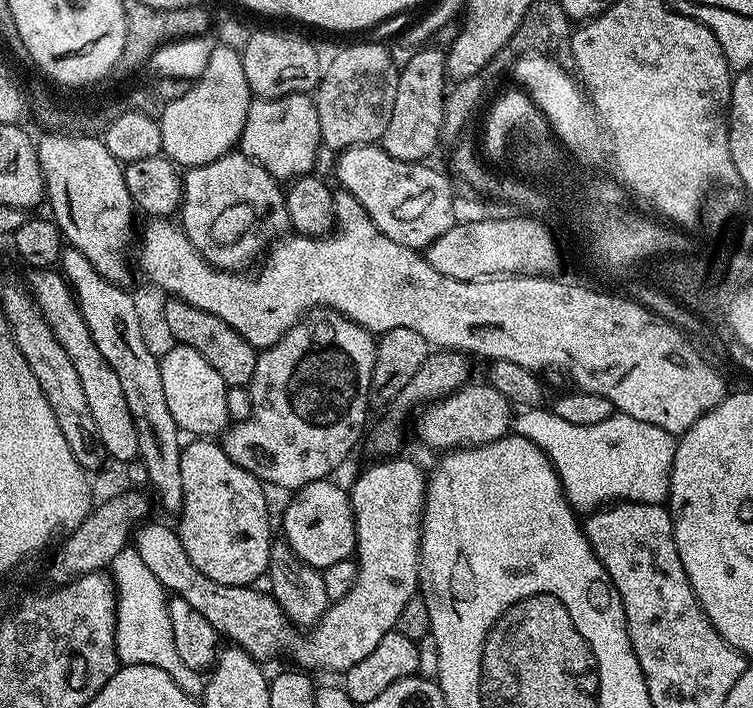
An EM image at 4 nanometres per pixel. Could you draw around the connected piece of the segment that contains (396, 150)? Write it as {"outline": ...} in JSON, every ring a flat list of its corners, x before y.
{"outline":[[424,46,413,51,409,58,398,72,398,86,394,94,394,114,390,114,390,126,386,126,382,146,386,154,398,158,402,162,424,162,429,159,428,155,436,148,436,143,441,143,443,130,444,102,446,95,446,85,444,80,449,79,448,58,445,49,440,46]]}

